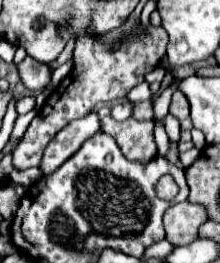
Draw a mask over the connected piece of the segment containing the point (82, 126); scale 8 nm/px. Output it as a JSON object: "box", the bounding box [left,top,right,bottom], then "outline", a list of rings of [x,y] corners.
{"box":[39,111,99,175],"outline":[[[91,111],[89,115],[69,123],[59,135],[55,135],[55,139],[51,139],[49,147],[45,147],[39,167],[41,173],[49,175],[57,167],[61,167],[61,163],[65,163],[65,159],[69,159],[69,155],[73,155],[73,151],[77,151],[77,147],[81,147],[81,143],[89,139],[89,135],[93,135],[97,129],[99,129],[97,111]]]}

